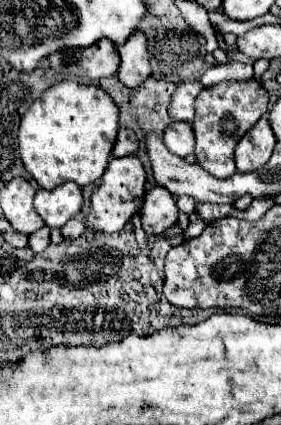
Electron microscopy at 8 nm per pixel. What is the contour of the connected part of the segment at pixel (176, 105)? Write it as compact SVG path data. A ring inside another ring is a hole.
M186 81L178 85L178 91L174 93L174 99L170 103L170 115L178 121L192 121L194 119L194 101L198 93L204 89L200 81Z

